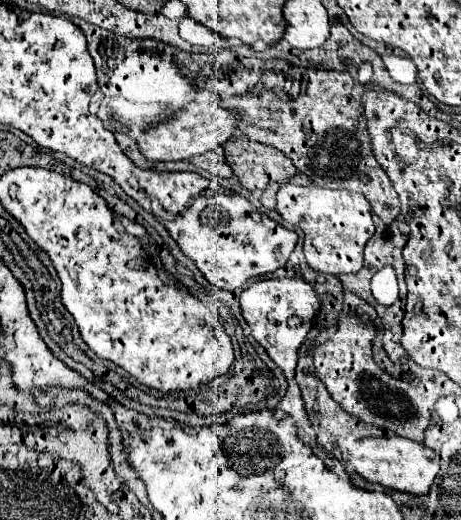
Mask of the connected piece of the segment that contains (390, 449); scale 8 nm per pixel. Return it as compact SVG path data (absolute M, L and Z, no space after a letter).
M365 437L355 441L353 451L349 453L349 463L357 475L369 483L379 483L393 491L425 495L439 471L439 455L423 443L405 439L405 437Z

